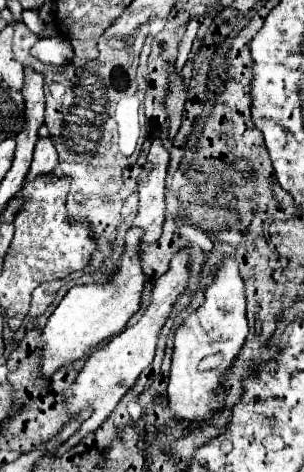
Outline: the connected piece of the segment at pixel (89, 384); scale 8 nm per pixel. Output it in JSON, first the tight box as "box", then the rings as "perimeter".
{"box":[57,249,189,455],"perimeter":[[[181,249],[171,259],[169,271],[155,281],[153,301],[151,301],[147,313],[141,317],[141,321],[137,325],[133,325],[133,327],[127,327],[123,333],[113,337],[109,345],[105,345],[101,351],[95,351],[91,355],[91,359],[87,361],[87,365],[79,373],[75,385],[71,387],[71,393],[67,393],[67,407],[71,409],[73,417],[75,417],[75,413],[79,413],[79,409],[85,409],[85,407],[91,407],[93,415],[87,421],[83,421],[81,431],[75,433],[75,437],[71,437],[71,441],[67,441],[67,445],[57,449],[57,455],[67,453],[83,437],[93,433],[115,411],[115,407],[121,401],[121,397],[135,385],[139,373],[153,363],[159,333],[161,333],[161,329],[163,329],[163,325],[165,325],[165,321],[167,321],[177,297],[187,289],[187,279],[189,279],[189,251]]]}

